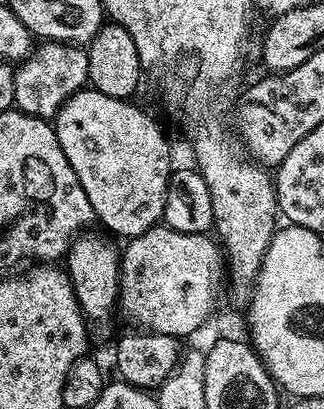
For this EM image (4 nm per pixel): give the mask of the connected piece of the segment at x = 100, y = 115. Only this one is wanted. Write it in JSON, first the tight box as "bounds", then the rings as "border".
{"bounds":[53,86,173,238],"border":[[[88,86],[75,92],[60,106],[58,114],[53,117],[53,127],[57,142],[61,142],[61,150],[65,150],[65,158],[69,158],[69,166],[73,166],[73,174],[77,174],[77,182],[81,182],[98,223],[103,223],[108,233],[116,232],[122,238],[139,236],[163,220],[168,180],[173,171],[171,148],[167,145],[166,134],[135,102],[109,98],[109,94],[101,94]]]}

